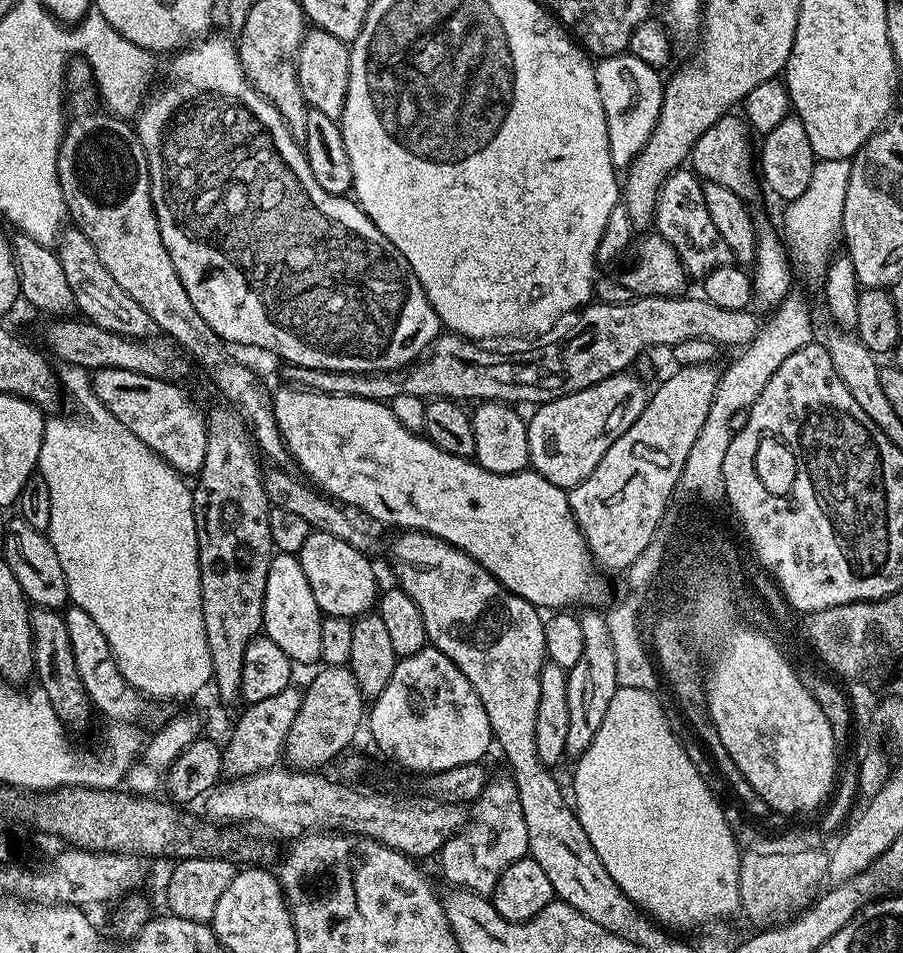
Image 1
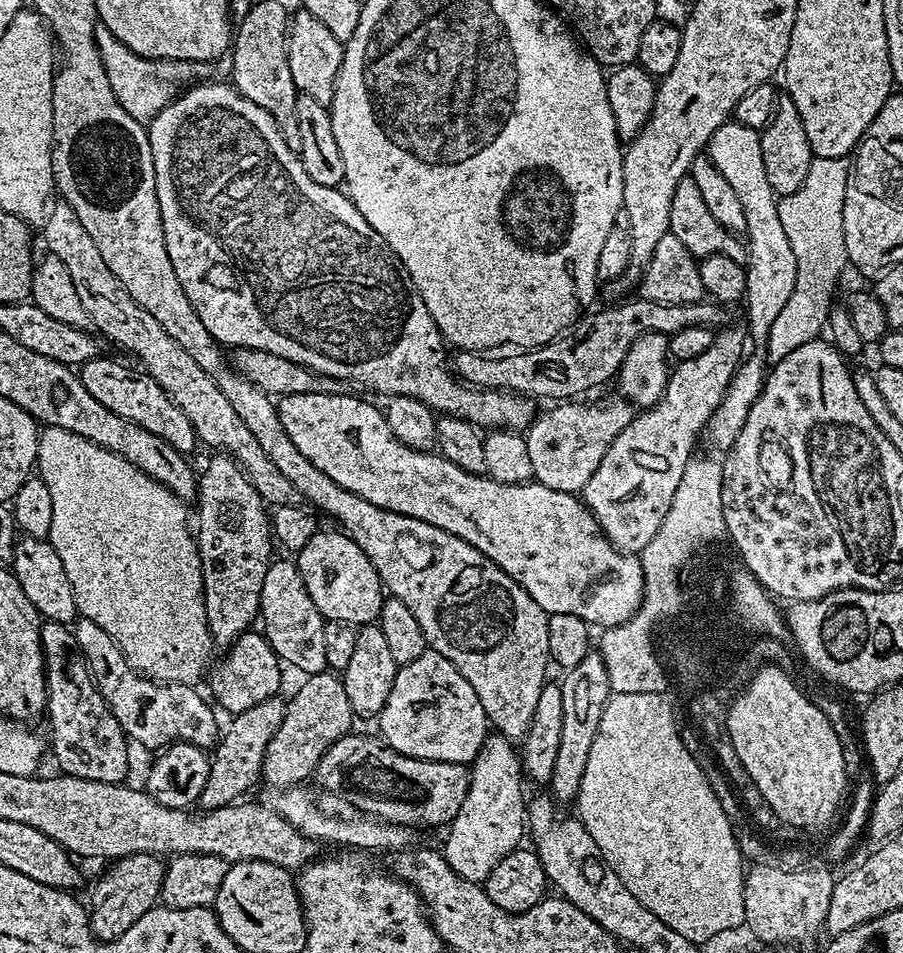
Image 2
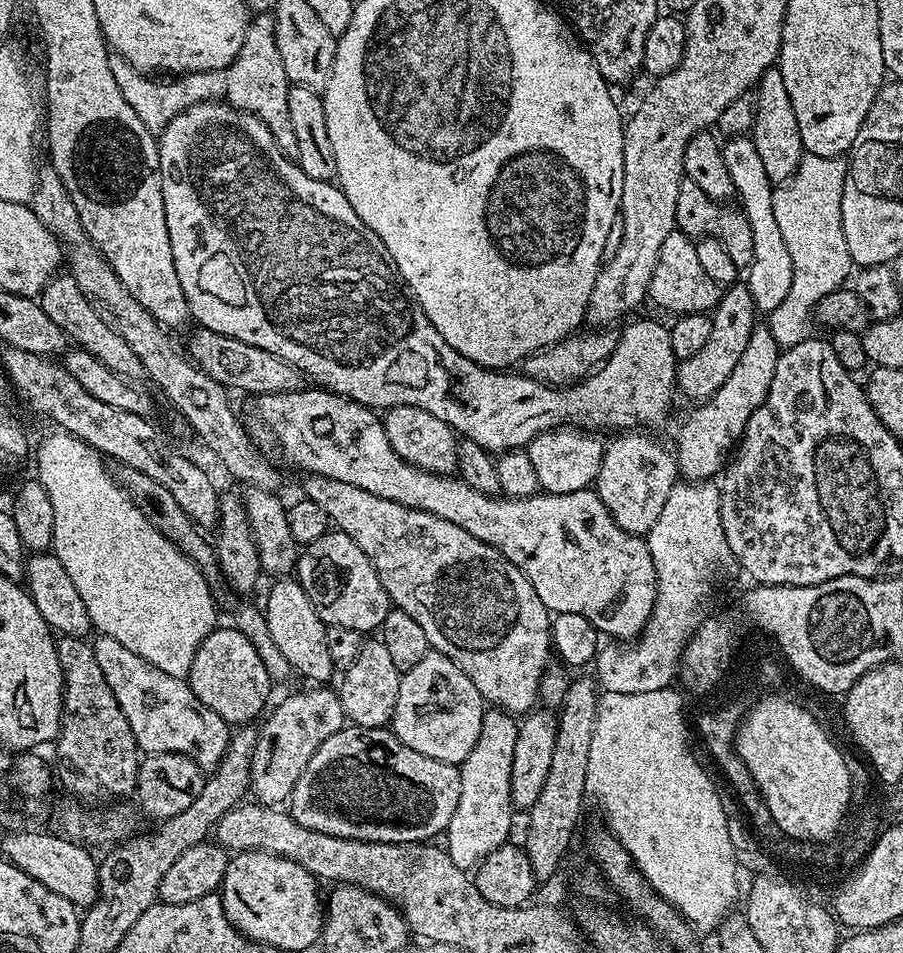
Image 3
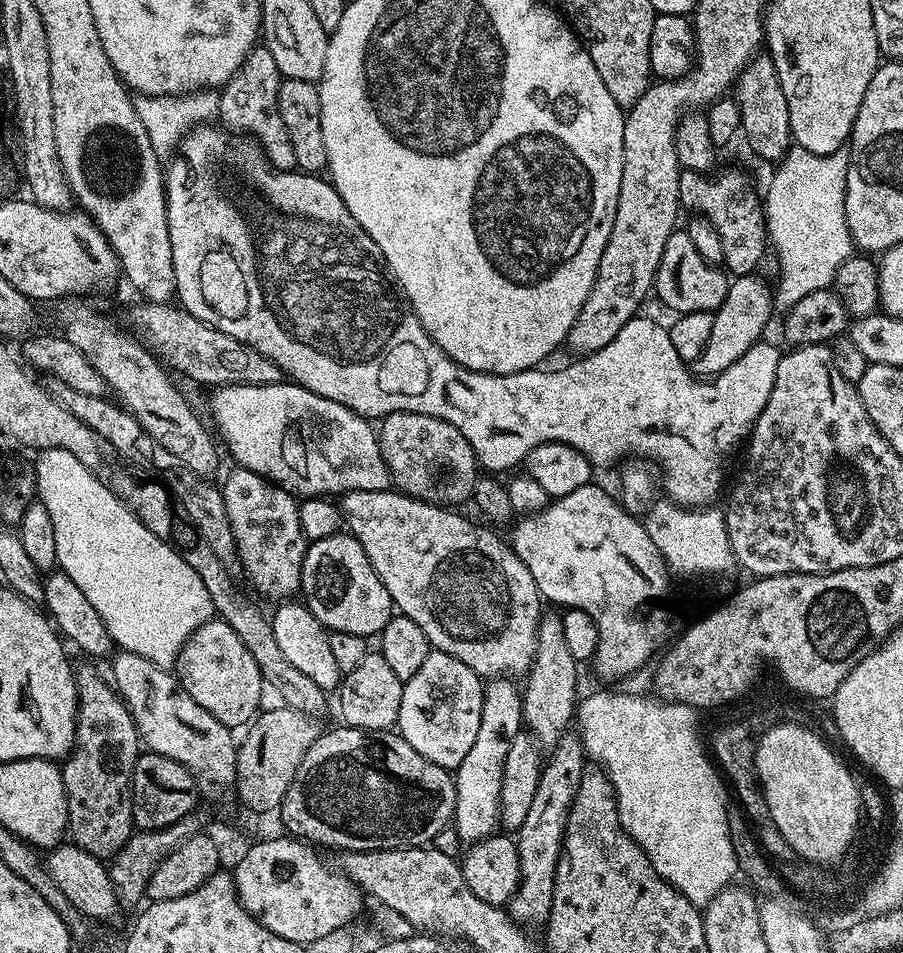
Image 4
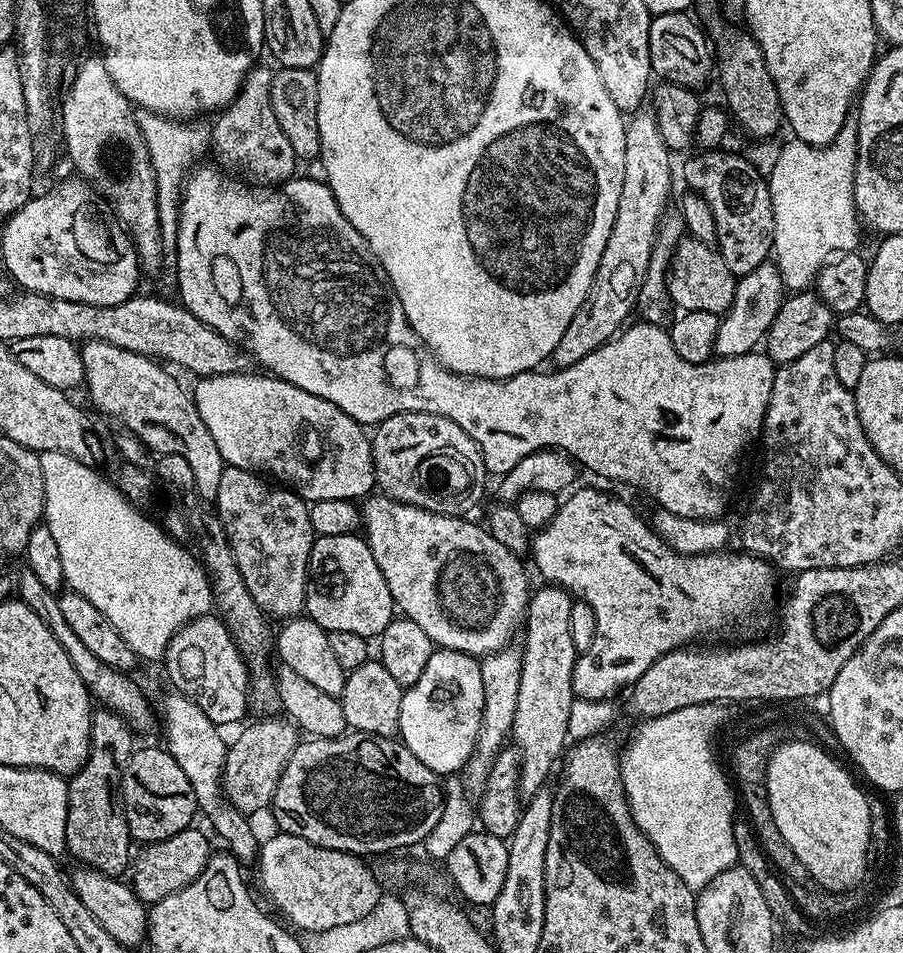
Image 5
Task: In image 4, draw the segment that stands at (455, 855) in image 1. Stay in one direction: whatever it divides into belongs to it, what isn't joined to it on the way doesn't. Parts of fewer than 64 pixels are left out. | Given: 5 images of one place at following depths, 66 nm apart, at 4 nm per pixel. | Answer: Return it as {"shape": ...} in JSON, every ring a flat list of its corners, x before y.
{"shape":[[492,678,484,685,482,698,482,722,478,722,478,735,470,746,466,758,454,769,456,782,456,815,454,829,461,841,475,842,493,835,500,824,500,795,502,794,502,770,514,738,524,724,522,692,511,679]]}

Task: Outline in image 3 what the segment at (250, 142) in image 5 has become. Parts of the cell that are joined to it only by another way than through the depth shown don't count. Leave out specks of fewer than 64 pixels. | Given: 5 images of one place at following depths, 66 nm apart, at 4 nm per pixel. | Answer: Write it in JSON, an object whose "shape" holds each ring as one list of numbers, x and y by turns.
{"shape":[[271,11,251,17,246,26,246,38,242,38,242,50,234,62,224,69,226,94,223,99,238,112,254,114,274,134,278,150,287,160,295,160,298,154,298,137,290,122,290,110,286,103,289,83,286,66,282,66,282,54,278,54,278,42]]}

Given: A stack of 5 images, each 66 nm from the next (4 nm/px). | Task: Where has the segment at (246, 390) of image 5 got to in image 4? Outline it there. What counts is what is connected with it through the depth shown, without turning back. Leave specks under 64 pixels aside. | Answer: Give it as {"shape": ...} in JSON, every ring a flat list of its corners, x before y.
{"shape":[[281,382,279,384,271,384,270,386,238,386,237,384,225,384,223,386,217,387,215,389,216,392,212,396,212,420,216,423,215,431,218,433,220,431,219,439,222,441,224,439,224,444,228,447,228,452,230,455,236,459,235,463,239,465,241,468,249,468,254,474,258,474,259,476,265,477,272,481,274,484,279,484,289,490,294,490,295,495,300,498,311,498,314,496,323,496,325,498,331,497,333,494,331,492,336,492,335,494,343,494,346,492,353,492,354,490,389,490,393,487,392,475,390,474,390,470,386,466,386,462,382,458,382,454,380,453,380,437,378,435,377,429,375,427,371,428,369,421,365,419,363,416,359,416,354,410,350,410,346,406,342,406,338,402,330,402,330,398,322,398,318,394,314,394,310,390,306,390,301,384,297,384,295,382]]}

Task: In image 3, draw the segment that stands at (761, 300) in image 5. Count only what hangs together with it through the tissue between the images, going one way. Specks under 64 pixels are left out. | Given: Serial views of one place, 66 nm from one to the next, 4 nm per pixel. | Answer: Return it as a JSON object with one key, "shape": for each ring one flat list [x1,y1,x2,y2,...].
{"shape":[[736,282,723,289,720,300,710,313,710,338,702,345,702,350,698,350,698,354,677,363,674,384,679,395,681,392,682,395,689,396,692,402,703,402,720,389,722,382,730,378,734,366,738,366,742,353,750,342,750,334,758,326,756,312,758,305,754,302,747,283]]}

